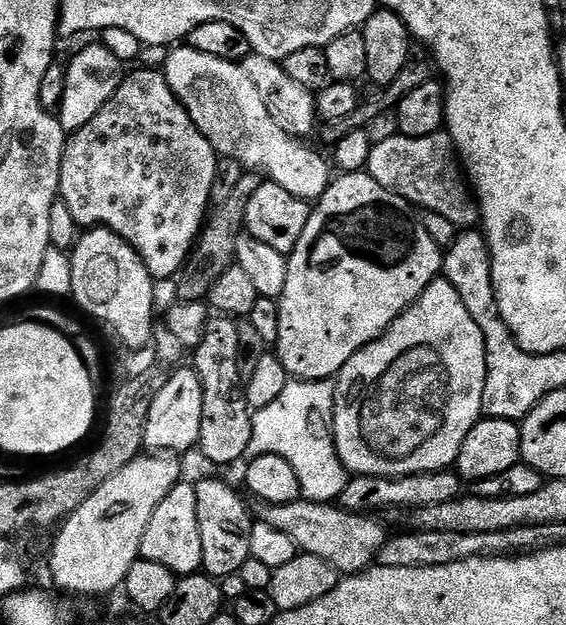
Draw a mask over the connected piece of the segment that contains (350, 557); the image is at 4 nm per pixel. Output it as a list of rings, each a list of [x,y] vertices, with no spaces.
[[[300,497],[297,502],[289,505],[259,503],[257,509],[258,522],[273,525],[273,529],[293,537],[302,554],[321,557],[344,576],[357,575],[372,566],[378,560],[379,550],[387,544],[389,538],[389,531],[386,531],[388,528],[375,520],[378,518],[367,513],[354,515],[353,512],[344,511],[342,507],[330,503],[311,503]]]

